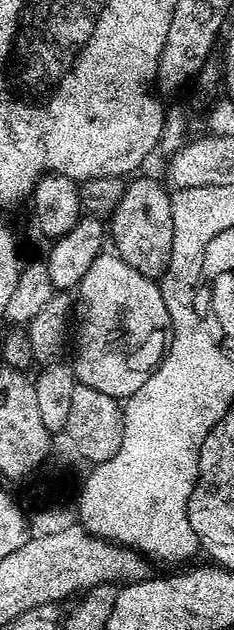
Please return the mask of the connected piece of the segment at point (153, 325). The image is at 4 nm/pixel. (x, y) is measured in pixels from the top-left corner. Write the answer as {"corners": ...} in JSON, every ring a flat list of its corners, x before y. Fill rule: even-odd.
{"corners":[[100,254,93,262,93,266,89,266,89,270,85,270,85,278,81,278,77,295,79,301,75,304,75,320,73,316,73,332,75,328,75,360,73,359,73,367,76,381,85,386,93,386,93,390,101,390,101,394,109,394,116,398,128,398,135,391,140,390,141,386,151,375,154,374,155,368,163,360,163,355,168,348,168,328,169,321,166,314,165,301,159,293,159,284,156,281,150,280,145,274,141,274,137,270,133,270,133,266,129,266,129,262,125,262,117,254]]}

